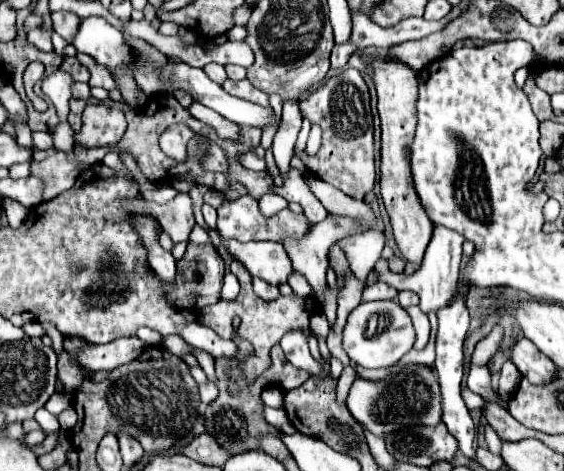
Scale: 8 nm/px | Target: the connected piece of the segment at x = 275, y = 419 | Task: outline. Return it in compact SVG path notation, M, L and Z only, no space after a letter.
M264 405L264 416L266 421L276 427L279 431L286 434L293 434L296 432L296 428L288 419L284 409L274 409Z

